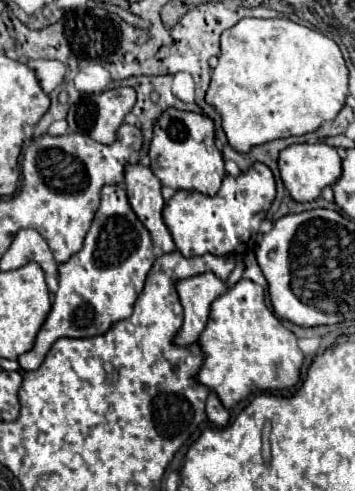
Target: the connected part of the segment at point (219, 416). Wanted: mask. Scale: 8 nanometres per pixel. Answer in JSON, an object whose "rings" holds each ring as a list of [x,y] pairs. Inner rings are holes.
{"rings":[[[211,392],[207,398],[207,416],[217,426],[227,426],[227,422],[229,422],[229,412],[223,408],[223,404],[215,392]]]}

